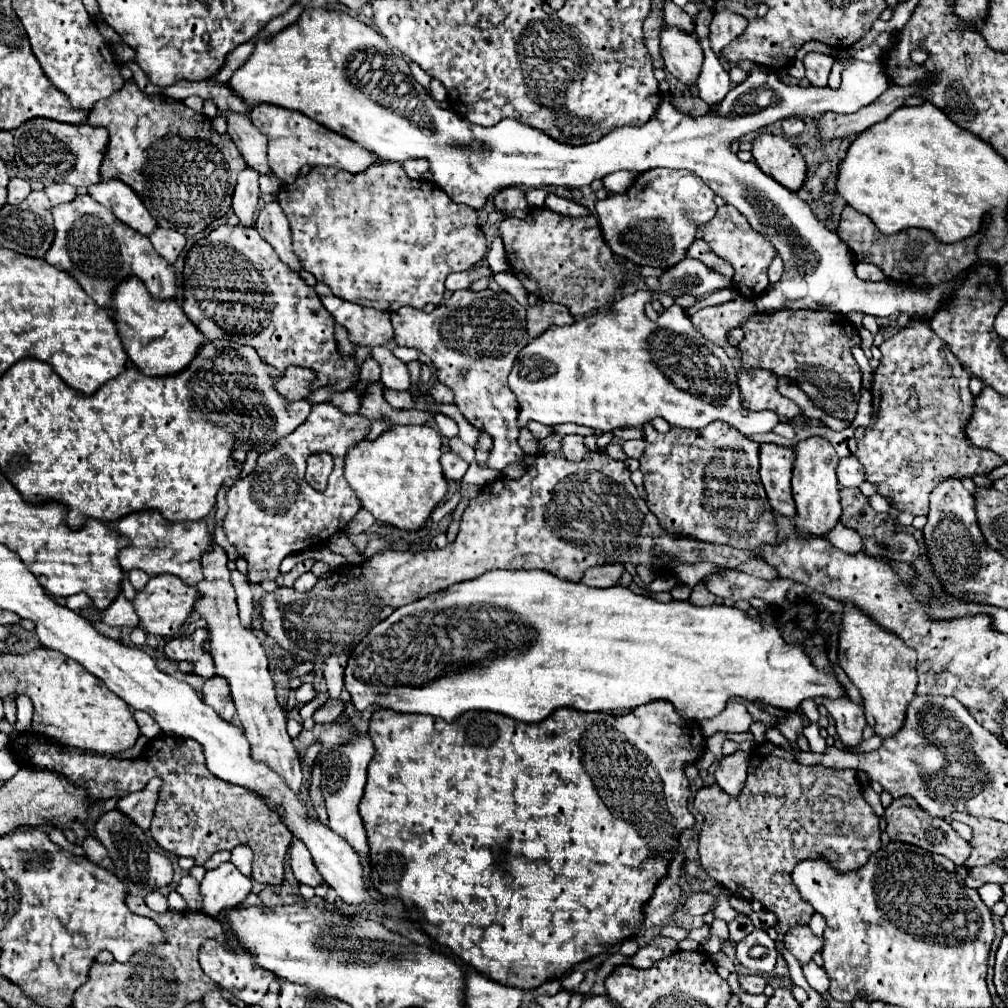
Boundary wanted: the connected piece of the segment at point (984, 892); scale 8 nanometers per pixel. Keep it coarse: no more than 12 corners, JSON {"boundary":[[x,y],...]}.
{"boundary":[[985,884],[979,892],[989,908],[1003,898],[1001,886]]}

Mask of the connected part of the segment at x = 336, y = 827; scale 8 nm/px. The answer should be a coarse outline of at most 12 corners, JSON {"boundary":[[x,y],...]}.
{"boundary":[[357,734],[321,762],[329,828],[369,856],[359,802],[373,758]]}

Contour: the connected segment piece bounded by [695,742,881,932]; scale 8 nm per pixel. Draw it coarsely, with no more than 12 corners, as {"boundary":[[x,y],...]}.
{"boundary":[[755,746],[739,798],[695,794],[699,862],[787,932],[797,862],[881,848],[855,770]]}

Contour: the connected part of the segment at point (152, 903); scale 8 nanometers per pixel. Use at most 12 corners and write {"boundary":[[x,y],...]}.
{"boundary":[[149,892],[145,904],[153,912],[167,912],[167,896]]}

